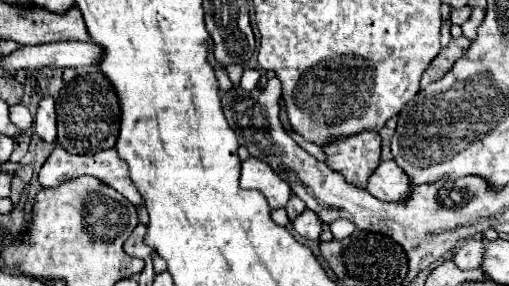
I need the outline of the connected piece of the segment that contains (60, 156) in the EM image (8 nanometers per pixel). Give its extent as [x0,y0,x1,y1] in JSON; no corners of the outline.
[38,146,142,204]

